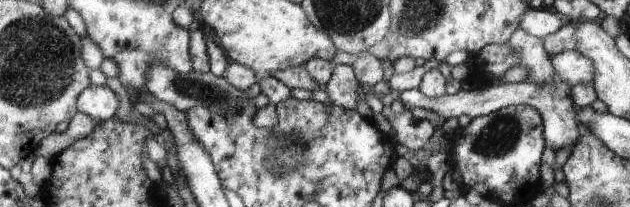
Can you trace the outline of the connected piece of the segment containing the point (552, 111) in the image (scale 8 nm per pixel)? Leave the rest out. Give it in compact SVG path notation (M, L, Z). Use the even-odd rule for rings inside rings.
M557 78L555 82L547 84L529 82L528 80L521 82L502 82L493 86L487 83L481 83L477 88L474 87L472 90L460 89L453 95L445 93L437 97L424 95L418 88L414 88L413 90L402 91L399 97L403 105L407 107L428 109L428 111L434 111L434 113L446 119L448 117L460 117L460 115L468 115L468 117L475 118L518 104L532 106L536 108L536 111L543 114L544 135L547 146L557 152L563 147L573 146L583 137L583 128L577 120L578 108L571 98L570 91L571 87L569 83Z

